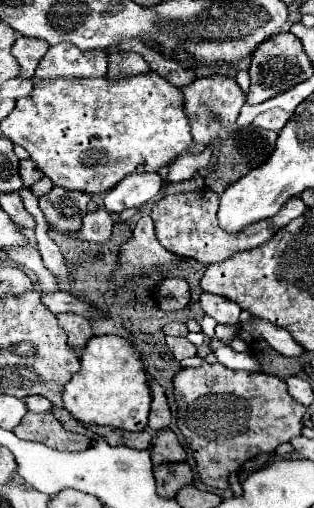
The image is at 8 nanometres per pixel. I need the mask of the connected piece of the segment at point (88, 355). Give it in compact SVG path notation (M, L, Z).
M93 336L81 356L81 370L63 390L63 402L71 416L83 424L143 430L147 426L151 390L135 348L119 336Z

